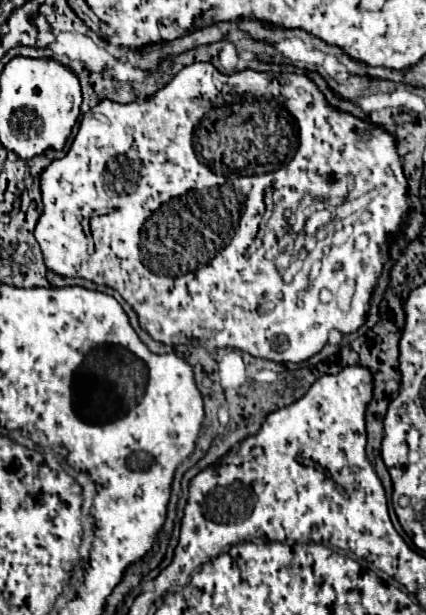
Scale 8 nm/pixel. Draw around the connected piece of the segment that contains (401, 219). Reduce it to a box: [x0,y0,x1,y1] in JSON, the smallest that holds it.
[34,62,410,364]

